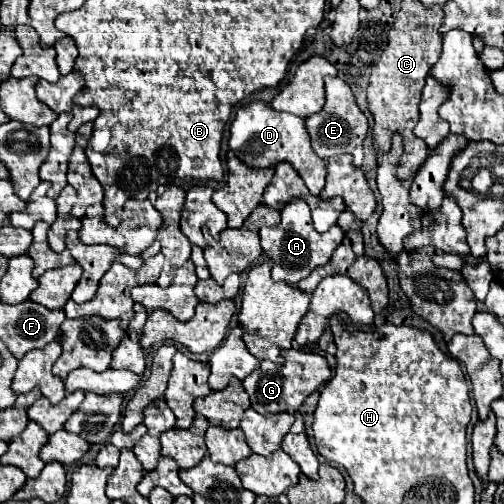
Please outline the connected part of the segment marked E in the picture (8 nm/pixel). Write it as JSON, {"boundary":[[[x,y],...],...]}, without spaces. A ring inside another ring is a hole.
{"boundary":[[[325,78],[325,96],[327,96],[327,102],[325,102],[323,110],[319,114],[305,118],[305,126],[307,126],[309,138],[311,138],[311,146],[323,162],[327,162],[327,158],[331,158],[331,156],[351,154],[353,166],[359,168],[363,162],[363,140],[367,136],[367,130],[369,130],[367,118],[357,108],[353,92],[349,90],[349,86],[341,78]]]}

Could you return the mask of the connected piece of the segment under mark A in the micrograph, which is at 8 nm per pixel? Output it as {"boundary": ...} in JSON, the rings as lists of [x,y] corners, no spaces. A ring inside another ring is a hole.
{"boundary":[[[293,198],[281,210],[281,224],[277,224],[273,228],[261,228],[259,230],[261,248],[273,260],[271,274],[277,278],[277,282],[287,282],[291,286],[297,286],[299,280],[307,278],[307,274],[311,274],[313,268],[327,264],[327,260],[331,258],[333,250],[339,246],[343,236],[345,234],[343,234],[343,230],[337,224],[325,234],[315,232],[313,226],[311,226],[309,206],[303,200],[299,200],[299,198]]]}

